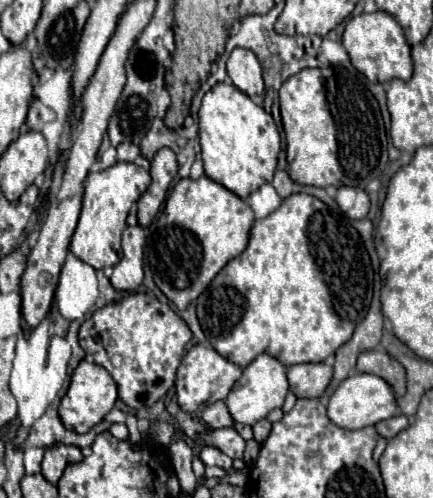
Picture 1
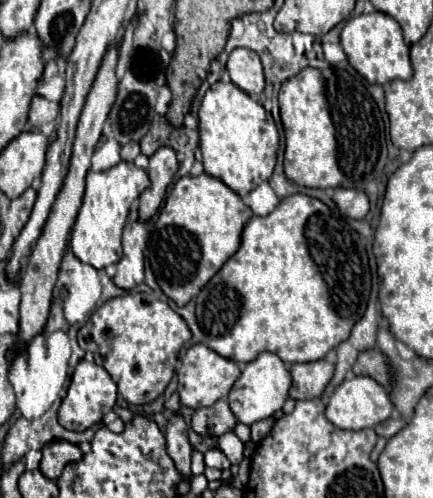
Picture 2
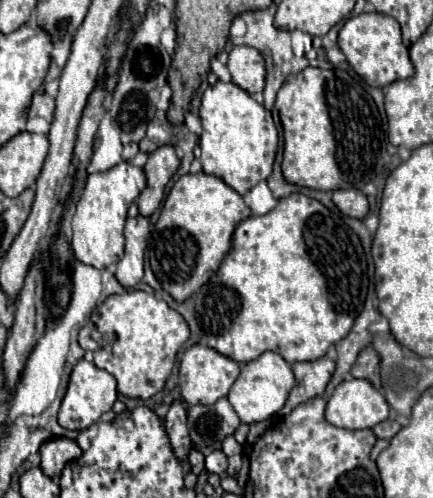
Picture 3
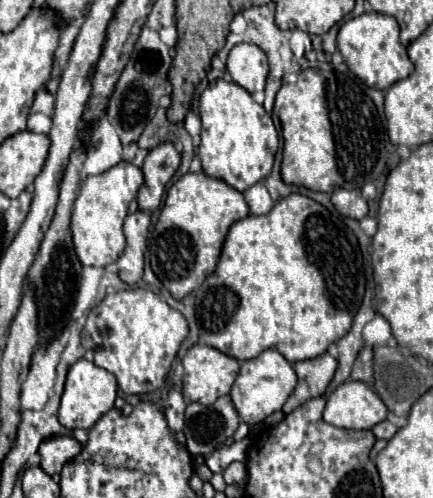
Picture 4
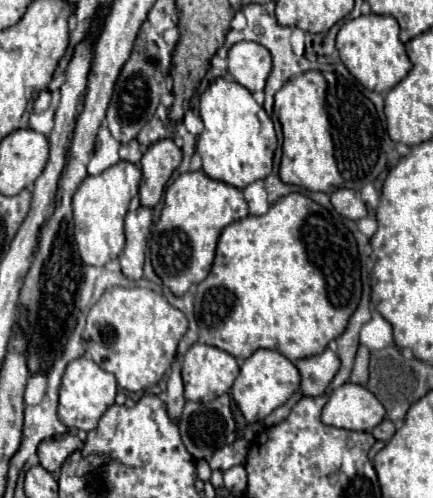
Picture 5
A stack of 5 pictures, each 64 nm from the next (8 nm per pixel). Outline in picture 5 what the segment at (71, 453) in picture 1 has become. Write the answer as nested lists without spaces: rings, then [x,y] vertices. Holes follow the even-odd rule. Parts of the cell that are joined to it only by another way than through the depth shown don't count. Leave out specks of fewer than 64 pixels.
[[[64,434],[64,436],[56,436],[56,438],[50,438],[50,440],[44,440],[40,446],[38,446],[38,458],[40,458],[40,464],[52,472],[54,476],[58,476],[60,472],[60,466],[62,462],[76,450],[82,448],[82,440],[74,434]]]

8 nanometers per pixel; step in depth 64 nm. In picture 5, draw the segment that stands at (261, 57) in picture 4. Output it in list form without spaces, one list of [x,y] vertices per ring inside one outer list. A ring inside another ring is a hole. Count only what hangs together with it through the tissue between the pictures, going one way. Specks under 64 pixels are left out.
[[[238,42],[228,52],[228,74],[250,92],[264,90],[272,70],[270,52],[258,42]]]

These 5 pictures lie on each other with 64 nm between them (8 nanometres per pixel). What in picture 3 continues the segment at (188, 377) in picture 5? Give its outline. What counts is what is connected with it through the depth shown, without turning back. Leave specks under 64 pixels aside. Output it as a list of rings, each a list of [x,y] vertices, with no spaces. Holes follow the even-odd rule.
[[[194,344],[184,352],[184,356],[180,360],[180,392],[182,392],[182,400],[186,404],[190,404],[190,406],[194,406],[194,404],[214,404],[220,396],[228,394],[228,390],[236,382],[238,374],[240,374],[238,362],[234,362],[232,358],[216,352],[214,348]]]

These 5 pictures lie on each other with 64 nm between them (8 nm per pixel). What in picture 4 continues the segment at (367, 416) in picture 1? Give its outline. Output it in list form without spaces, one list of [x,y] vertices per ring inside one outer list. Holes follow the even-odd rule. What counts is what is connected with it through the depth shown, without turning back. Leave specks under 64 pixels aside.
[[[346,380],[328,398],[322,418],[338,428],[370,430],[386,420],[388,408],[364,382]]]

